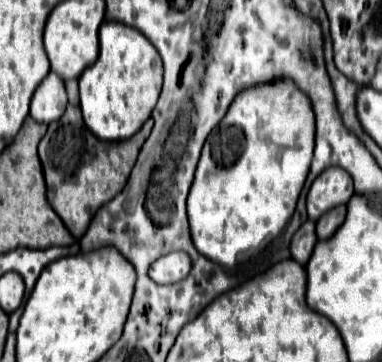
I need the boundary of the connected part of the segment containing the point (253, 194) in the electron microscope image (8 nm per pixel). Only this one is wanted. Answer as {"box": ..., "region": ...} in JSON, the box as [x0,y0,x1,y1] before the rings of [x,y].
{"box":[187,80,313,268],"region":[[[291,80],[239,92],[225,118],[209,134],[189,190],[187,214],[195,248],[211,262],[231,268],[237,254],[257,248],[269,234],[277,236],[291,220],[309,174],[313,140],[311,102]]]}

